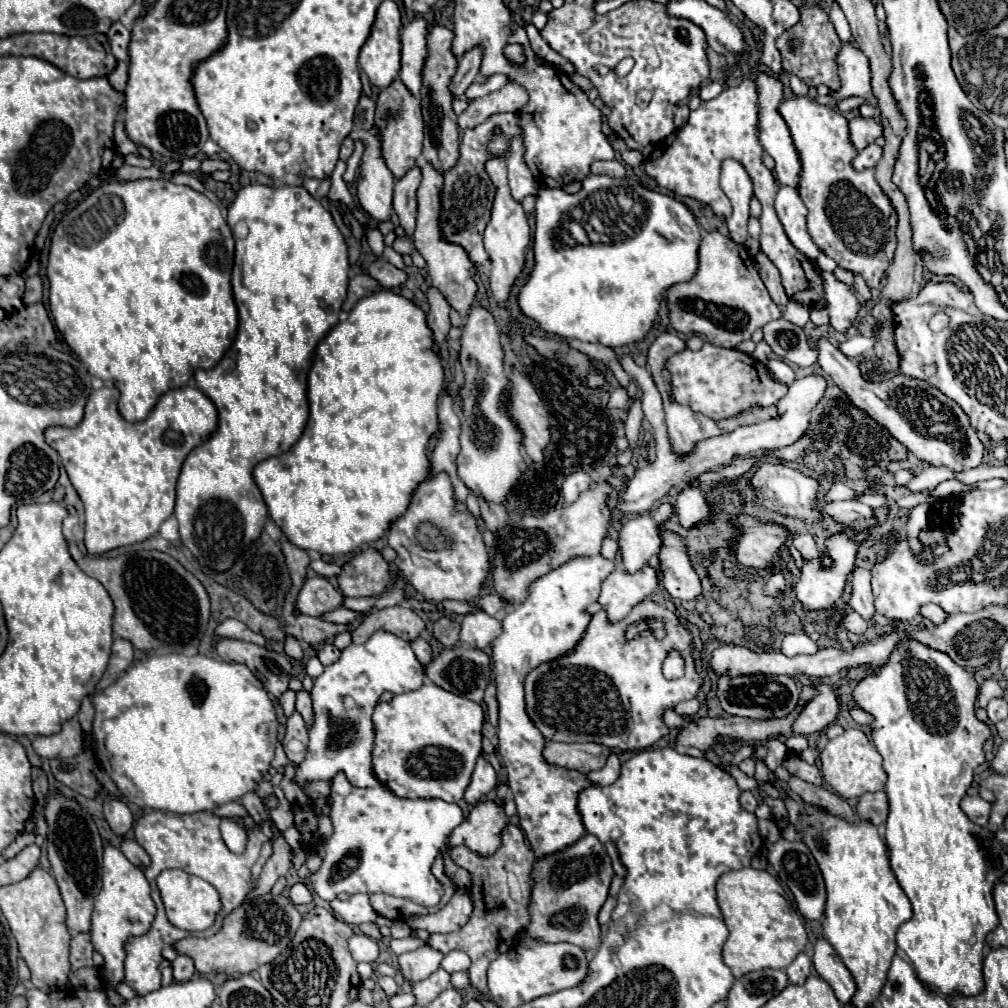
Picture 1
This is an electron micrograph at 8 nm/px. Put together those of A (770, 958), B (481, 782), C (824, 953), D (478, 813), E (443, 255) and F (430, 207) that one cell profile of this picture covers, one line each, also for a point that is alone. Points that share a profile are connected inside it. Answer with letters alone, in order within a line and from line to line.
A
B
C
D
E F

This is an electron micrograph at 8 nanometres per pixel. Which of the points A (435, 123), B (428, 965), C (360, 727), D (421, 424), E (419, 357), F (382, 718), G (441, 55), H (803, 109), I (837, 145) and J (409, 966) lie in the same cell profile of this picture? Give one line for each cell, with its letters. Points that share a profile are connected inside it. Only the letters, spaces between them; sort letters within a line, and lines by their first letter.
A G
B J
C
D E
F
H I

